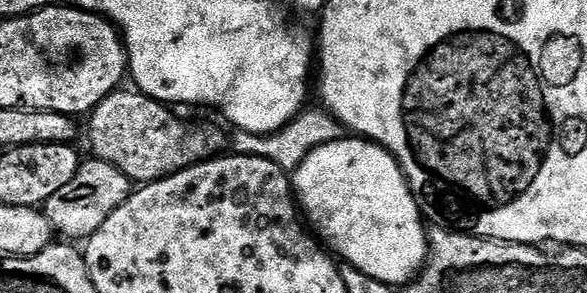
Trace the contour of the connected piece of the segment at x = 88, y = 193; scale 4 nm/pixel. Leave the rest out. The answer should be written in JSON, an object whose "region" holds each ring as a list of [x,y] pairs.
{"region":[[[83,161],[76,176],[72,176],[72,180],[68,180],[68,184],[64,184],[56,196],[44,203],[46,218],[59,235],[67,234],[79,240],[90,238],[104,224],[104,220],[108,220],[108,216],[120,208],[120,204],[130,199],[132,183],[124,176],[124,172],[120,172],[120,168],[107,162],[89,161]]]}

